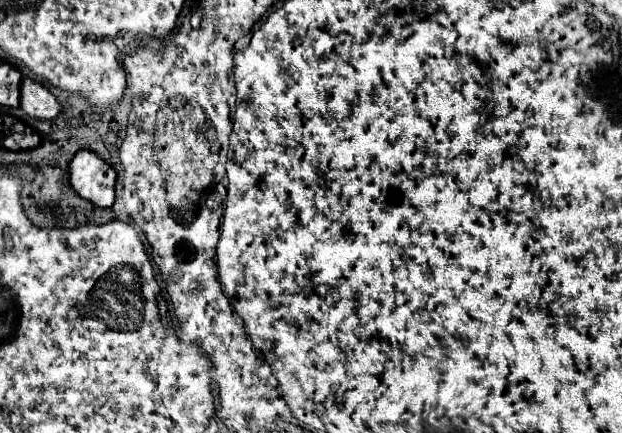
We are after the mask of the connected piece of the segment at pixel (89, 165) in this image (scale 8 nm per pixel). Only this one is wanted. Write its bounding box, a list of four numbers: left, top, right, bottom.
[69,150,115,208]

